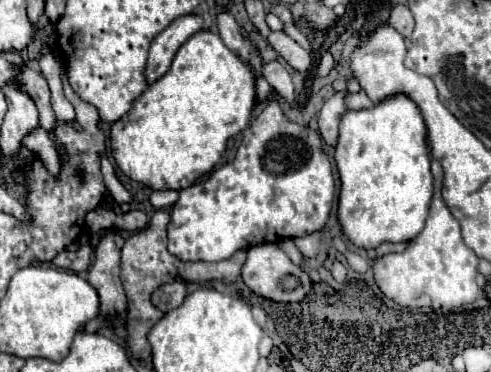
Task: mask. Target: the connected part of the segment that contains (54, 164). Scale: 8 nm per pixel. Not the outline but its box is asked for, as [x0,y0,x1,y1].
[22,126,60,172]

